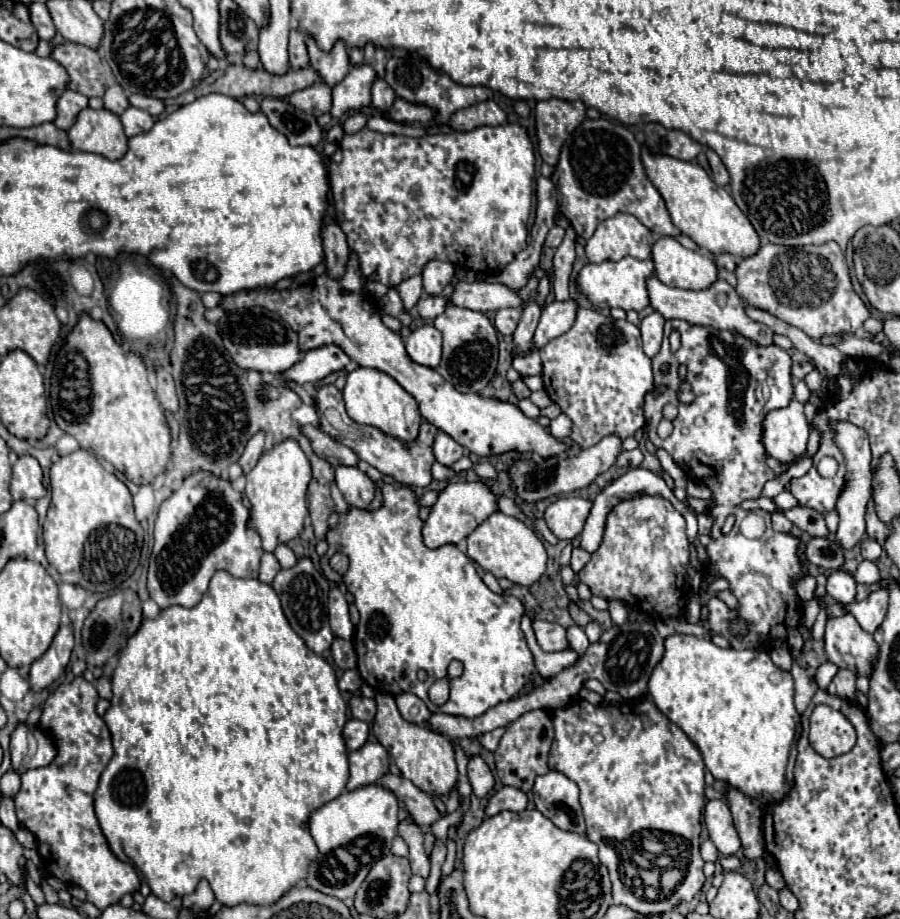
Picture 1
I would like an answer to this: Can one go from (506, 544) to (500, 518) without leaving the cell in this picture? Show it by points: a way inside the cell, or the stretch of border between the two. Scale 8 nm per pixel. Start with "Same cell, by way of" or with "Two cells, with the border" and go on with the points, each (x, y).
Same cell, by way of (507, 542), (500, 532)

